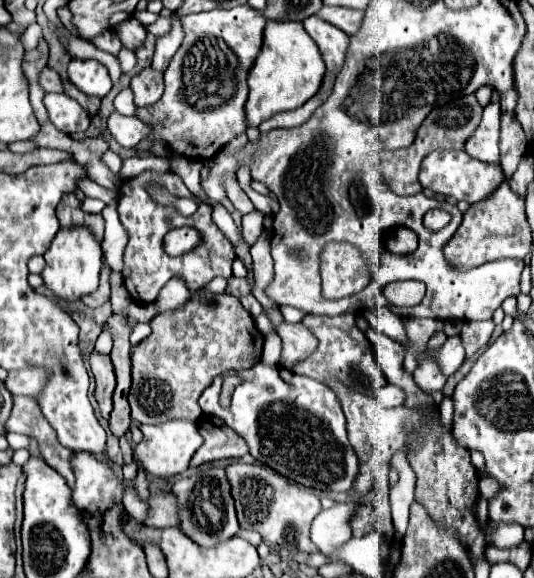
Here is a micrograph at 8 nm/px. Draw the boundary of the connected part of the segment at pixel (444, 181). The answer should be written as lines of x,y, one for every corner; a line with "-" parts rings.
463,150
431,152
421,162
421,172
419,172
419,182
423,188
429,188
433,192
439,192
439,194
455,198
455,200
465,200
469,204
477,204
477,202
489,198
497,190
501,180
503,180
503,172
501,172
499,164
487,164
487,162
473,160

